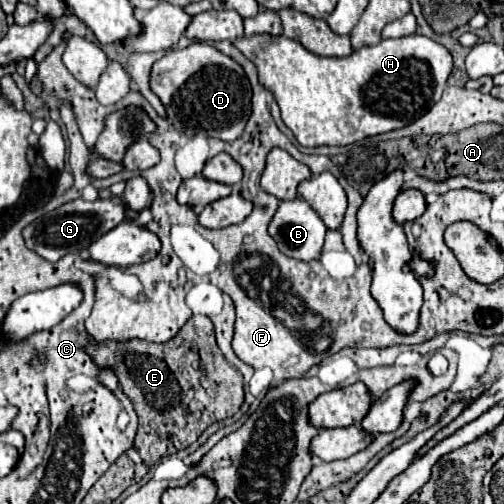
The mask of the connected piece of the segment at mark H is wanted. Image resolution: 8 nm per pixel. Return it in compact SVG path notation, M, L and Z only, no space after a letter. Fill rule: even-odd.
M267 33L235 39L233 45L255 63L261 85L273 93L281 107L283 123L293 131L303 147L349 145L371 135L411 125L441 99L453 71L453 57L447 47L417 33L399 39L383 39L373 47L353 51L349 57L319 57L285 35L273 37Z

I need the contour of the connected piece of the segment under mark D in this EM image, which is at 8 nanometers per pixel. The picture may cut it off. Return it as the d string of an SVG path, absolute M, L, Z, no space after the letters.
M209 43L173 49L153 65L151 89L167 109L167 117L185 135L235 141L245 131L251 113L251 85L241 65Z

